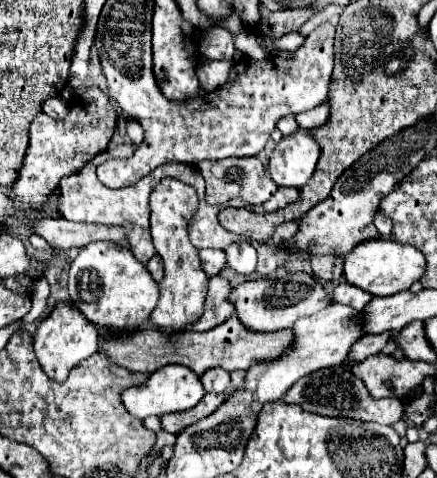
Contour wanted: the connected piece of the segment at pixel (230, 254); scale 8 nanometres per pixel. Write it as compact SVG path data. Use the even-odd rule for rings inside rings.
M248 240L232 242L226 248L226 258L228 258L228 266L238 274L248 276L248 274L254 274L256 270L256 250Z

